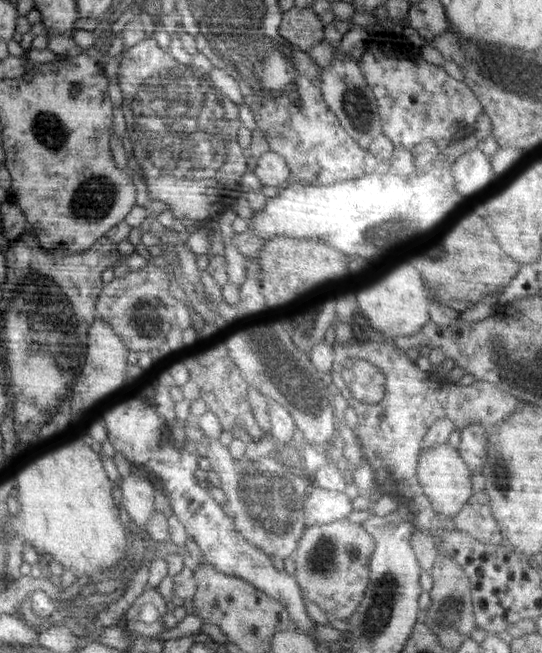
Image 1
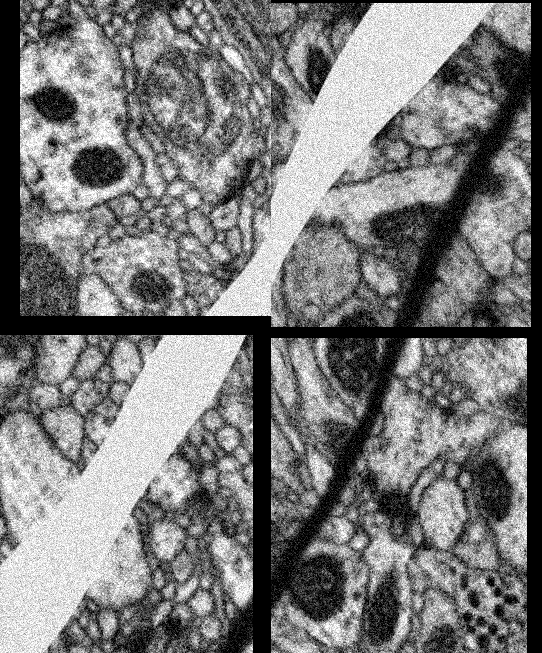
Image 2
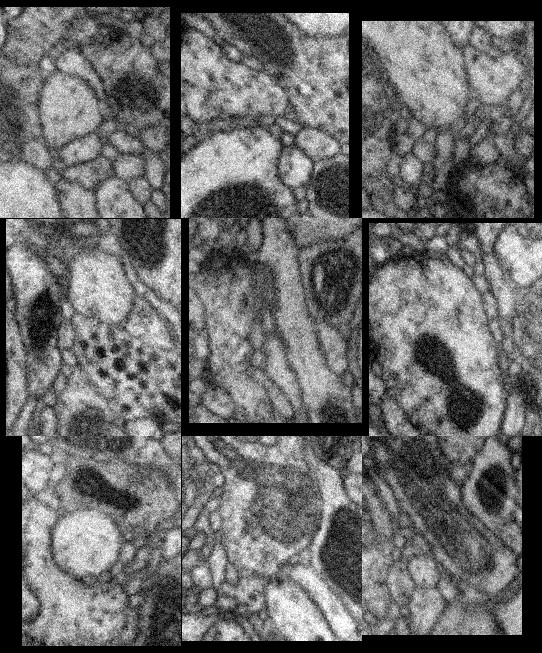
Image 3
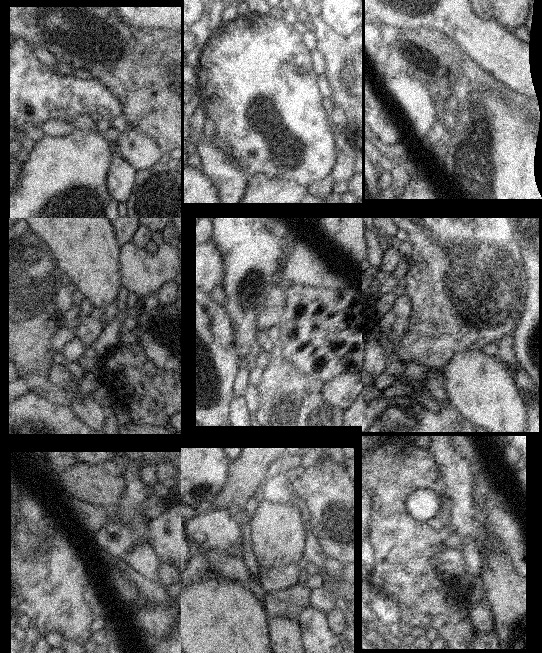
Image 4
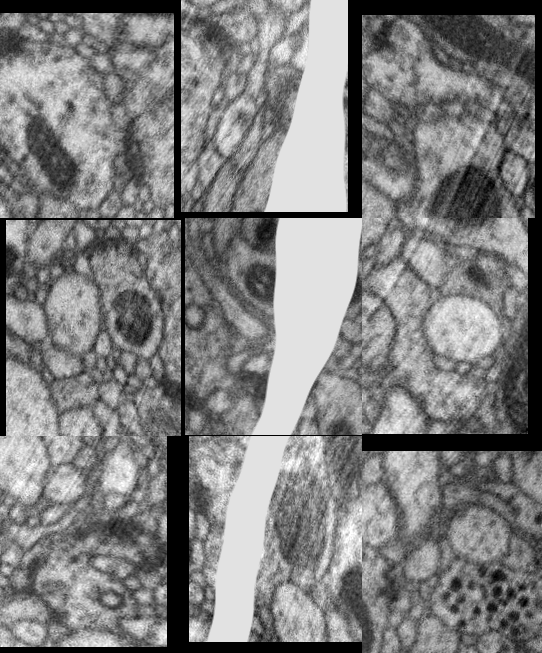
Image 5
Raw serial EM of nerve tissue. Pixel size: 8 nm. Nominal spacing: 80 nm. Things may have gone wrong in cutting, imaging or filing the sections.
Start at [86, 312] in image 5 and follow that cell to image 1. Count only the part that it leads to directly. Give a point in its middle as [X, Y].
[106, 364]

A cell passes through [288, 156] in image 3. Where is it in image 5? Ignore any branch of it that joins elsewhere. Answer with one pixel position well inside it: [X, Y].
[514, 169]

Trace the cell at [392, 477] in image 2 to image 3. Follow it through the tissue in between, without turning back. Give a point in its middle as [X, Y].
[77, 624]

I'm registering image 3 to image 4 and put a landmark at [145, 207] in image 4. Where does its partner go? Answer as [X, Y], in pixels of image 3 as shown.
[330, 191]

